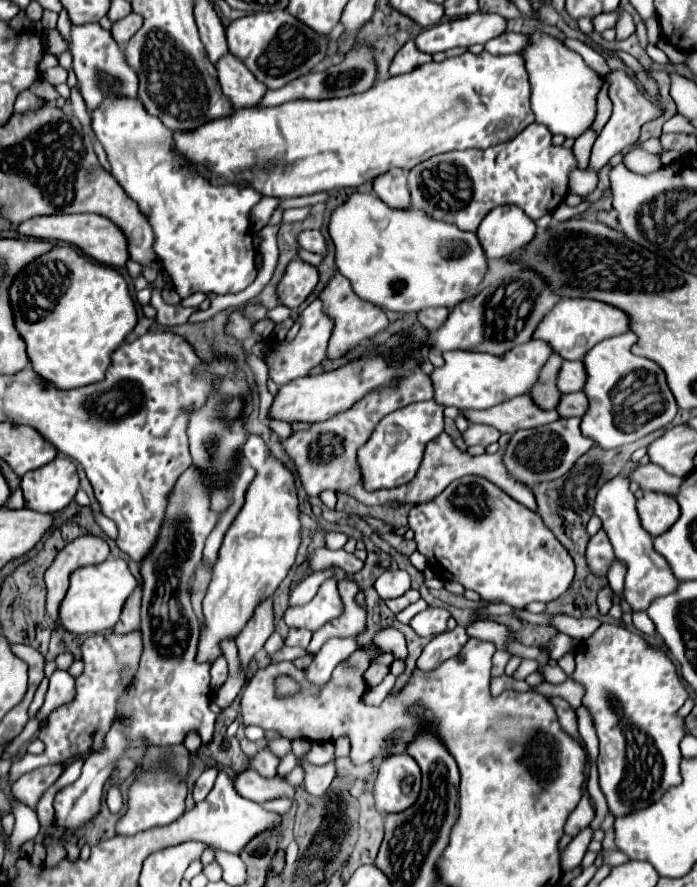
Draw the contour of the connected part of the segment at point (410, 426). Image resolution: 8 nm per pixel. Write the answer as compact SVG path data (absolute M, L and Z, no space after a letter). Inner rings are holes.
M435 400L415 402L403 410L391 412L379 422L373 436L359 450L359 466L367 490L395 488L407 484L415 476L423 458L425 444L443 432L443 410L445 406L435 404Z

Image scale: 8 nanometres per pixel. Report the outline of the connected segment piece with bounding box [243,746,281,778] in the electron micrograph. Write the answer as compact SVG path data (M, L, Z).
M265 746L253 758L247 758L247 764L245 764L243 770L255 770L265 778L273 778L277 774L279 762L281 762L281 758L275 756L269 746Z

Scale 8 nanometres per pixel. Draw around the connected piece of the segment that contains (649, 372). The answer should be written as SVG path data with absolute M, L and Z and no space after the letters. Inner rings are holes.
M633 332L605 338L597 346L593 346L583 362L563 362L559 372L559 390L563 394L581 392L585 384L585 394L589 398L589 410L581 420L583 436L591 438L601 448L619 448L623 444L631 444L663 426L667 426L677 414L677 402L667 386L667 376L663 368L649 358L635 356L631 346L637 342ZM615 400L621 400L621 410L617 412Z

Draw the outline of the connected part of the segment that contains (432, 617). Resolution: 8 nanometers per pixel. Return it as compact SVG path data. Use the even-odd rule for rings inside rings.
M427 608L419 612L409 624L419 636L435 636L447 630L449 612L445 608Z

